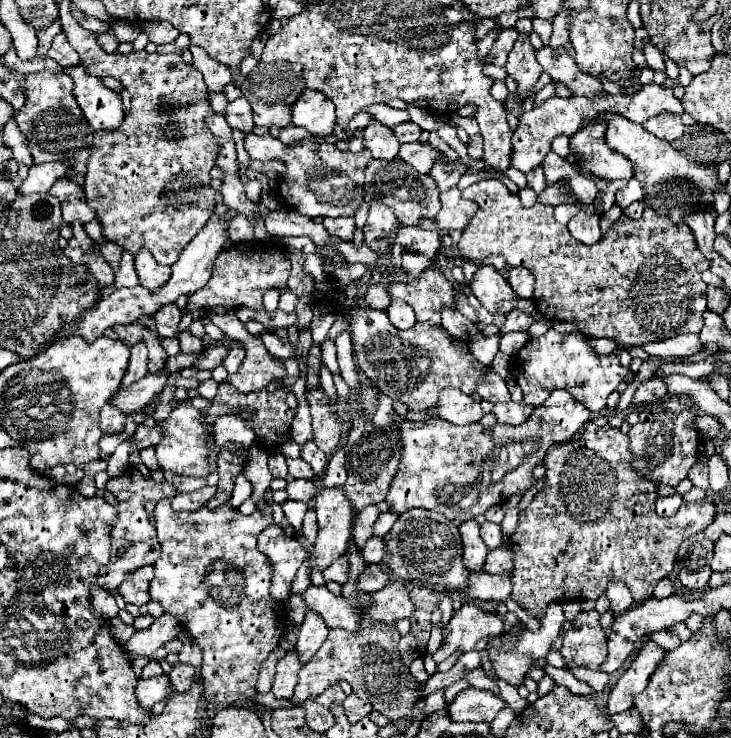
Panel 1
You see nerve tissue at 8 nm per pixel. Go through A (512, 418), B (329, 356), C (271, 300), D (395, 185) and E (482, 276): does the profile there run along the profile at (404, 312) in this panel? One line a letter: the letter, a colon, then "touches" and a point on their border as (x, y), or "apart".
A: apart
B: apart
C: apart
D: apart
E: apart

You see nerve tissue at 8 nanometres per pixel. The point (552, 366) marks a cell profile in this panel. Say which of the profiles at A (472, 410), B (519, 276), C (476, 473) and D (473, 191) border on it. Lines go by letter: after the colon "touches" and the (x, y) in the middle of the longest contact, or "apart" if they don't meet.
A: apart
B: apart
C: touches (571, 396)
D: touches (584, 333)

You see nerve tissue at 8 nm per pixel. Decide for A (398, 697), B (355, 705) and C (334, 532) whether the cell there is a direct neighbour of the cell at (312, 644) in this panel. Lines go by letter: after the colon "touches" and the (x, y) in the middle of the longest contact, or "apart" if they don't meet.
A: touches (319, 647)
B: apart
C: apart

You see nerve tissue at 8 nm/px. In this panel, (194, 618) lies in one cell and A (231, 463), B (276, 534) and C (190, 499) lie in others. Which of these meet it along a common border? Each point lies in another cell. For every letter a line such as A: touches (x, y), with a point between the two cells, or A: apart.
A: touches (216, 508)
B: touches (270, 563)
C: touches (184, 510)

